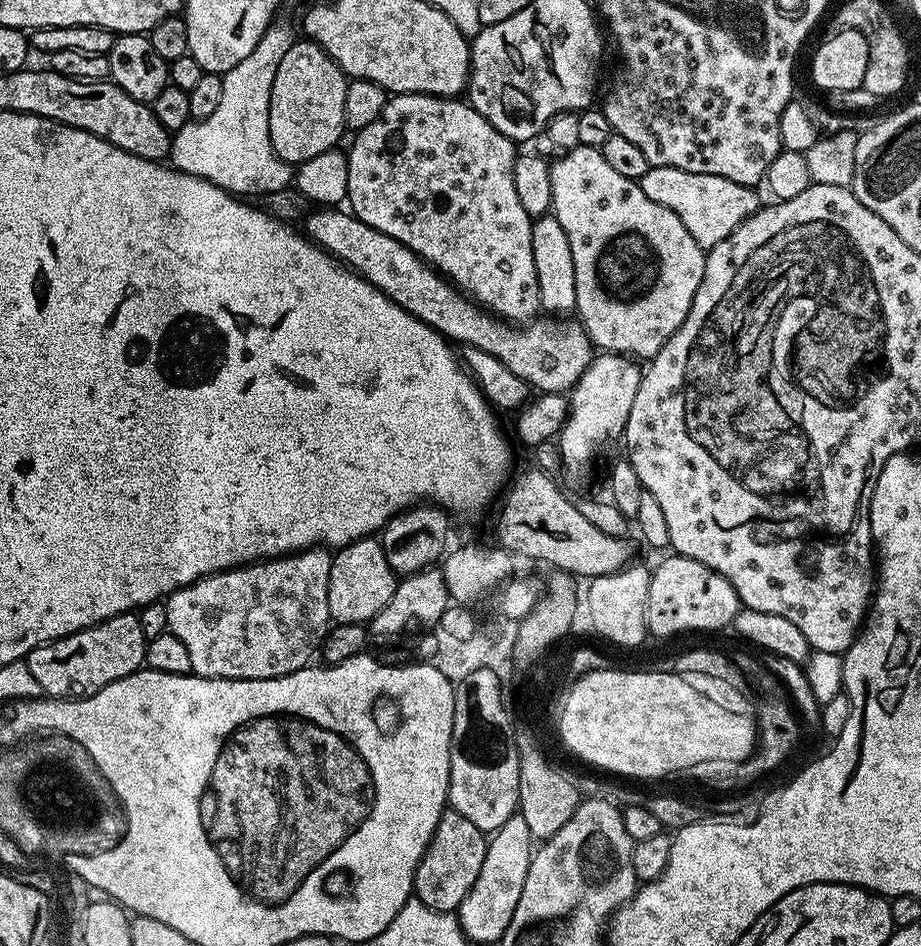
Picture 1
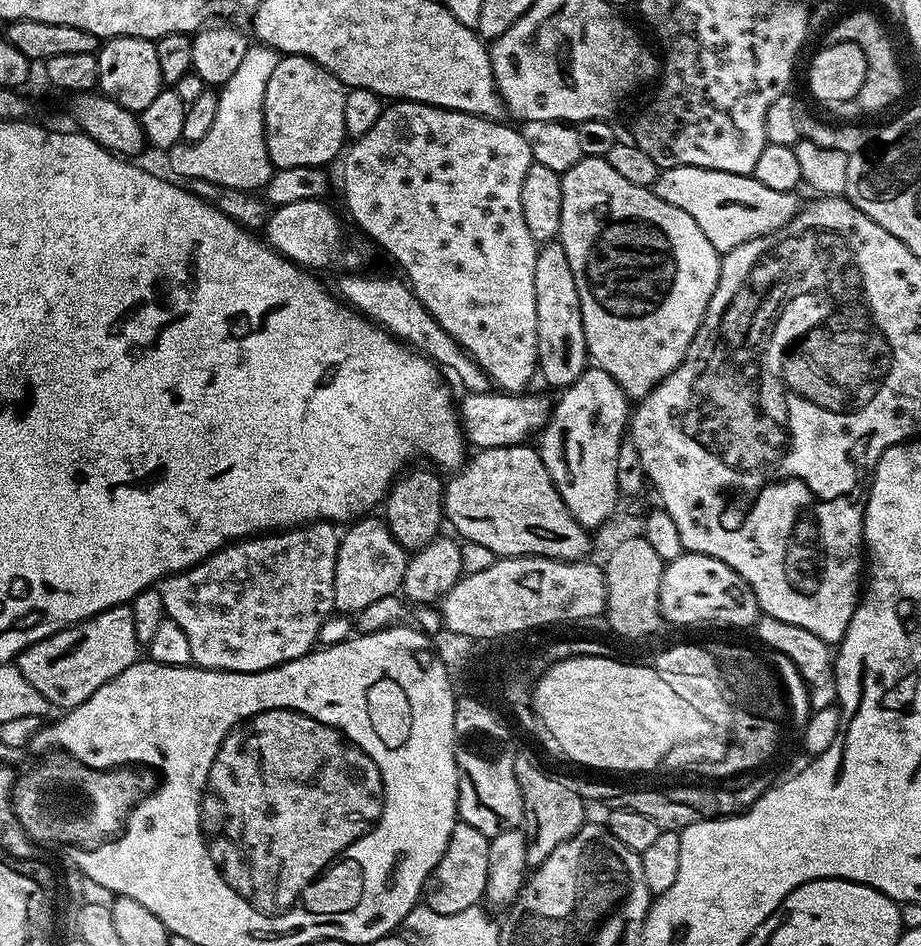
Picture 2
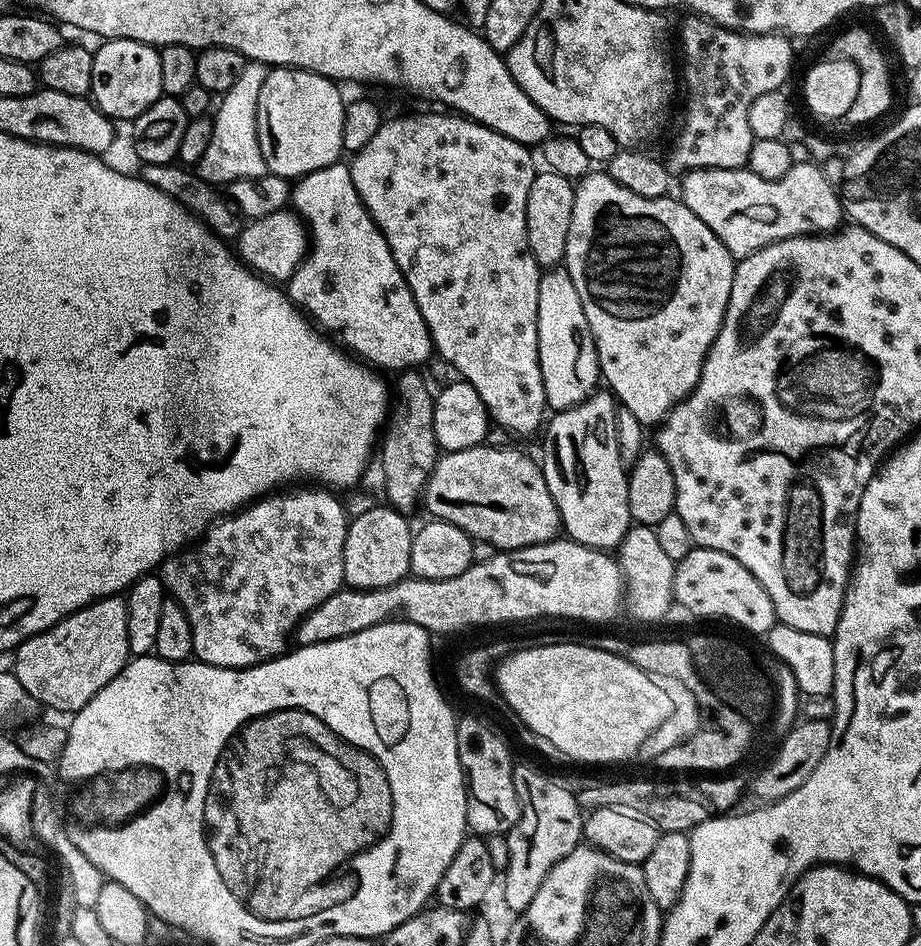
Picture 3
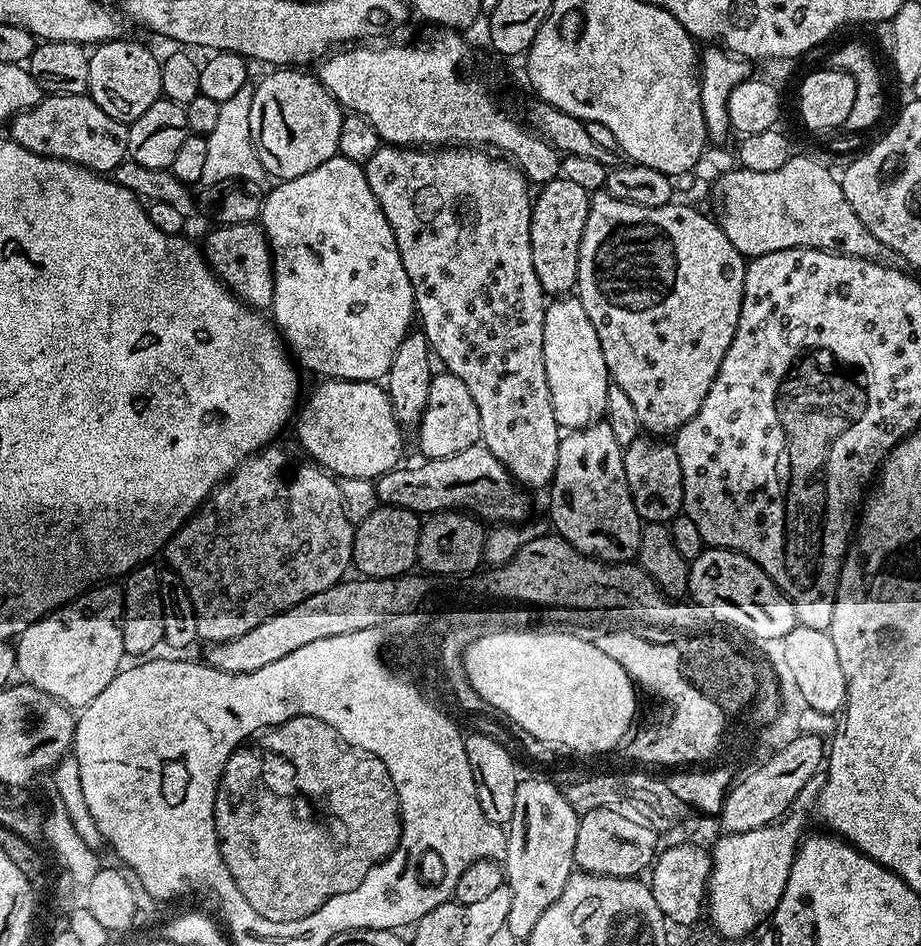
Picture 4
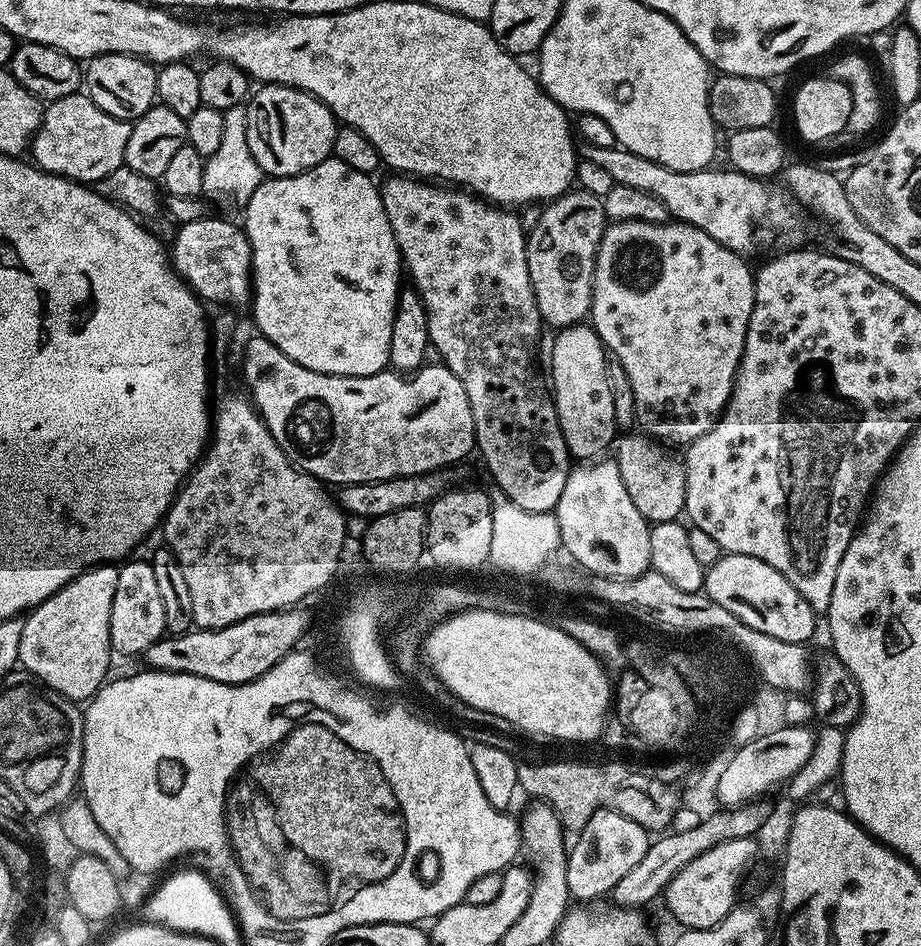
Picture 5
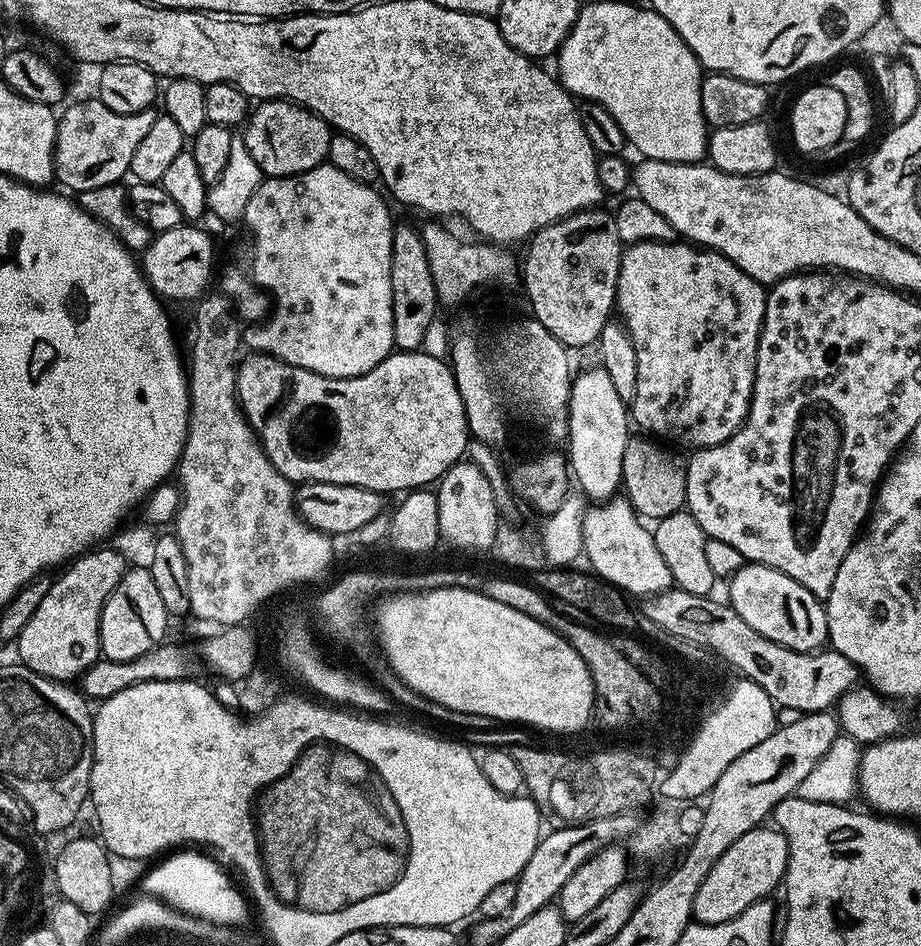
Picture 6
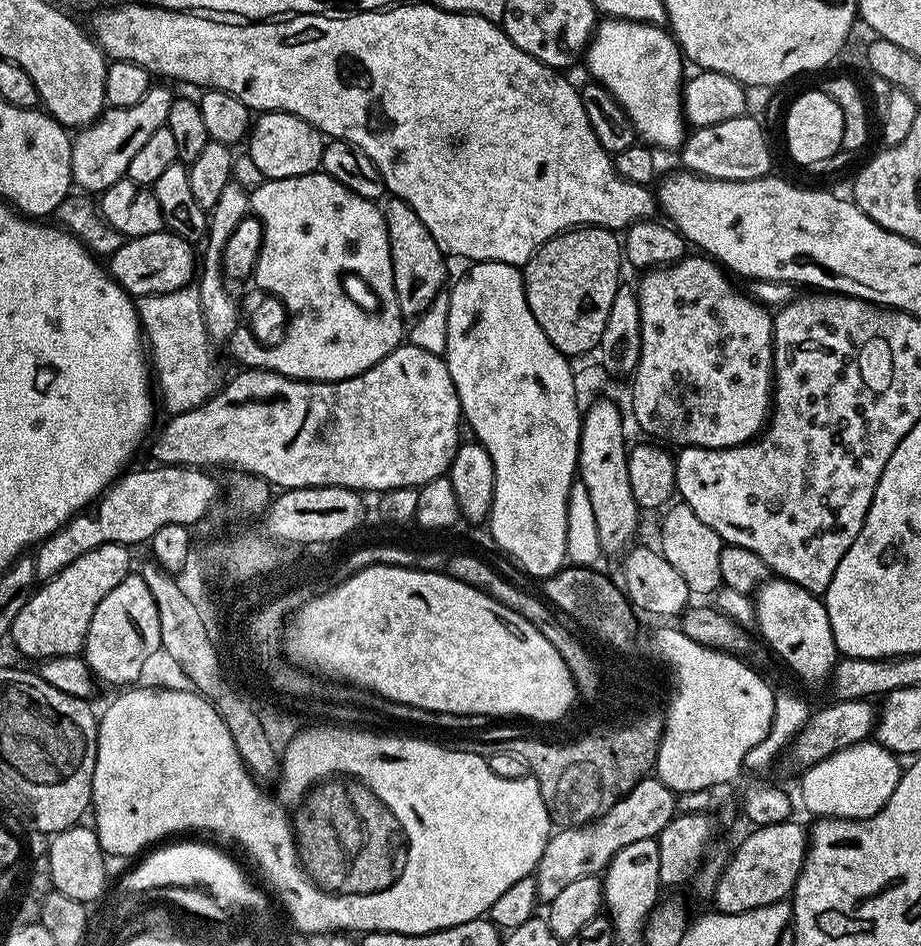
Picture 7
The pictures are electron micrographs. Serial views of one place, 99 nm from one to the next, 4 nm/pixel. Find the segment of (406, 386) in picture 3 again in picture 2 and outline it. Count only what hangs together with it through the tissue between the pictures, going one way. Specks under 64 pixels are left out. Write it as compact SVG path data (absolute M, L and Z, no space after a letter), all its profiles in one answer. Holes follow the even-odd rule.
M409 467L400 473L398 479L388 489L387 497L382 504L382 509L384 508L382 516L390 534L406 550L415 550L429 544L435 536L441 535L440 524L445 523L445 481L442 479L441 473L431 467L428 467L429 469L416 467Z

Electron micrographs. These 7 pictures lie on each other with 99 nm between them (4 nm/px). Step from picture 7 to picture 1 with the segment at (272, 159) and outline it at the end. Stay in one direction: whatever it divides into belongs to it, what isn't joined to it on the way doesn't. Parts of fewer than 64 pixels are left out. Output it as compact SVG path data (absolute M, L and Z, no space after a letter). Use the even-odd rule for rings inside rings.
M307 38L297 39L296 43L290 46L290 50L286 50L286 58L282 58L282 62L278 62L278 74L274 74L274 86L270 90L270 142L276 151L276 157L279 160L287 160L289 162L299 162L306 158L314 158L316 152L323 152L326 146L336 146L341 142L340 135L346 132L344 122L344 107L346 106L346 90L348 89L349 77L345 76L332 59L326 54L326 50L319 48L317 44L312 43Z

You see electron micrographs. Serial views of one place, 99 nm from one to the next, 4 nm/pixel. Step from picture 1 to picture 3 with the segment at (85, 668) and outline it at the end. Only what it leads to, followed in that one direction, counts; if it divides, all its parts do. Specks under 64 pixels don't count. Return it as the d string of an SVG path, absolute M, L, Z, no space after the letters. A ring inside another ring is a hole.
M117 594L87 604L54 627L31 636L15 649L14 673L40 706L56 712L75 714L80 711L106 682L121 672L130 659L126 638L128 601Z

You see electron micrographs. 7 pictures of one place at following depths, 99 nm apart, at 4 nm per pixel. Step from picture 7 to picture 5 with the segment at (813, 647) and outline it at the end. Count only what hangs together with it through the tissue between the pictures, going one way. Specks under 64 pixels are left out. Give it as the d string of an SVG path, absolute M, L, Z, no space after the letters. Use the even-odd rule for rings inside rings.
M746 554L721 555L720 559L706 568L703 591L711 600L718 602L718 606L730 610L730 614L734 614L734 618L738 618L743 624L762 634L770 634L770 638L782 638L782 642L807 645L808 639L816 632L818 614L810 606L810 602L806 602L806 598L802 598L798 594L798 590L794 590L794 586L789 580L782 574L778 574L778 570L774 570L774 566L753 556Z

